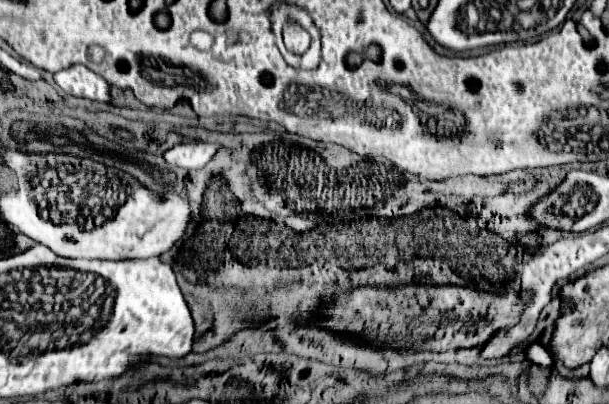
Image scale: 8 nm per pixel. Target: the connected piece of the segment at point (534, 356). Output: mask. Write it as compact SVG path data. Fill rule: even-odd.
M532 343L530 347L528 347L528 355L526 355L526 359L530 359L532 363L536 363L536 365L542 365L542 367L552 367L552 357L550 357L550 353L542 347L542 345L538 345L538 343Z

